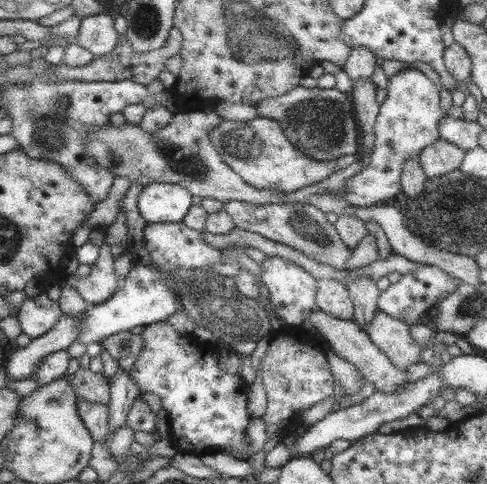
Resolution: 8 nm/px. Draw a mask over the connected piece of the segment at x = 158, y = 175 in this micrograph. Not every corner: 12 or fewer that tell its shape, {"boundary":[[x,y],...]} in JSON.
{"boundary":[[174,113],[152,133],[106,124],[89,156],[131,183],[223,203],[284,204],[214,150],[223,119]]}

